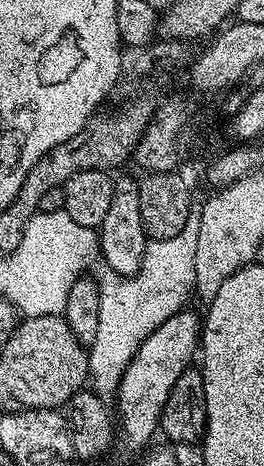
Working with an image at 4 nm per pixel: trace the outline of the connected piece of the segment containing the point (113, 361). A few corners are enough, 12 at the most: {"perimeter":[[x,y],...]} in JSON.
{"perimeter":[[201,210],[149,241],[131,277],[105,271],[101,377],[113,395],[135,351],[196,290]]}

